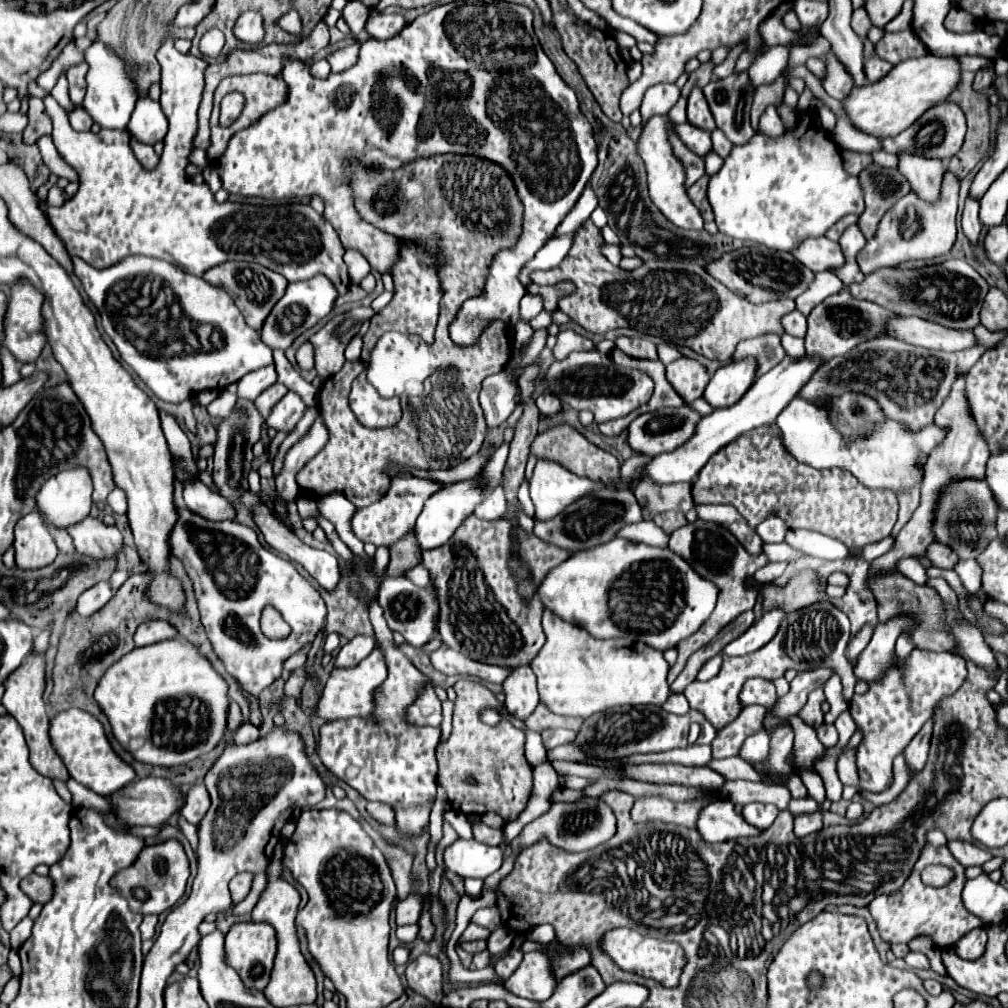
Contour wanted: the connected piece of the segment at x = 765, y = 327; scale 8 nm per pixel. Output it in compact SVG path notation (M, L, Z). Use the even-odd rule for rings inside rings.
M586 220L576 232L572 250L566 256L564 266L534 270L530 274L530 280L540 286L552 286L560 280L572 280L575 291L573 295L569 295L569 299L560 299L558 309L588 332L606 334L616 328L634 328L638 332L658 336L666 342L688 346L710 360L724 362L732 360L732 354L740 340L764 334L782 336L782 318L796 308L794 300L790 298L750 304L726 286L722 286L694 262L658 258L652 262L644 262L642 274L640 270L624 272L600 254L600 244L604 240L596 232L598 228L590 220Z

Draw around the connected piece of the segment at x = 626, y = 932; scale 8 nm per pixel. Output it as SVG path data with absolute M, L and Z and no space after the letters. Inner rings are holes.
M616 928L610 930L604 938L602 938L602 950L622 968L628 972L636 972L644 978L654 978L664 986L676 986L678 984L678 976L684 968L684 954L682 948L674 942L662 942L656 938L648 938L642 936L636 930L630 928Z

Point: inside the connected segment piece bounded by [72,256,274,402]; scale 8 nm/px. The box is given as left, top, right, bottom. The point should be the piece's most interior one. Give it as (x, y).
(163, 321)

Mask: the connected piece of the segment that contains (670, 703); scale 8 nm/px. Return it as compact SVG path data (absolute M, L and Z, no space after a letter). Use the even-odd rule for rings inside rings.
M682 692L678 694L670 694L670 698L666 700L666 704L662 706L666 712L674 712L674 714L688 714L690 706L686 702L686 696Z

